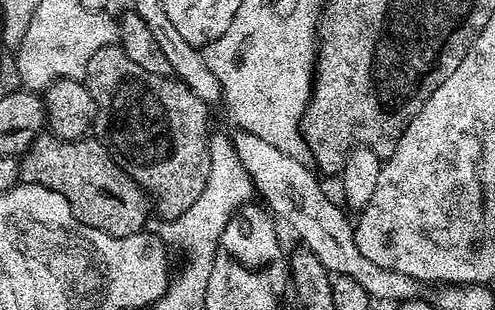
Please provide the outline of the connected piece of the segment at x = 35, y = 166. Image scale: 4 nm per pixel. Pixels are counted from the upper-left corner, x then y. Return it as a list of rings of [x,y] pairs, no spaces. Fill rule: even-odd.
[[[41,134],[37,136],[35,142],[28,147],[28,151],[23,153],[20,165],[20,180],[26,184],[37,184],[38,186],[46,186],[50,190],[54,190],[58,194],[62,194],[62,198],[66,198],[66,202],[70,202],[70,206],[74,210],[74,218],[78,218],[80,224],[90,226],[94,230],[102,230],[111,236],[129,236],[135,232],[141,231],[145,227],[144,224],[148,220],[148,212],[150,216],[150,201],[145,192],[139,188],[128,175],[120,169],[114,162],[114,158],[106,150],[106,146],[95,138],[81,138],[79,140],[61,140],[59,136],[51,134]]]

